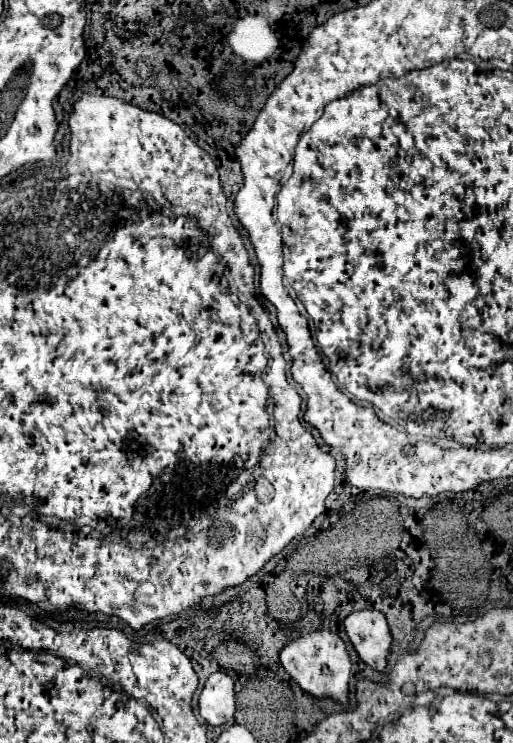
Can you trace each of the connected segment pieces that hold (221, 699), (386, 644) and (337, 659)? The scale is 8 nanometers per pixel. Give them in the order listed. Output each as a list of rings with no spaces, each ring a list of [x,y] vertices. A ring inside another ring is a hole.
[[[212,673],[200,695],[200,715],[212,725],[220,727],[230,723],[236,713],[234,703],[234,681],[226,673]]]
[[[366,609],[348,615],[344,625],[360,659],[374,671],[384,671],[392,645],[386,617],[376,609]]]
[[[314,631],[308,635],[302,635],[294,641],[290,641],[282,651],[280,651],[280,663],[286,669],[286,673],[310,695],[318,699],[332,699],[336,703],[348,705],[348,681],[350,681],[350,671],[352,671],[352,661],[346,651],[344,641],[328,631]]]

